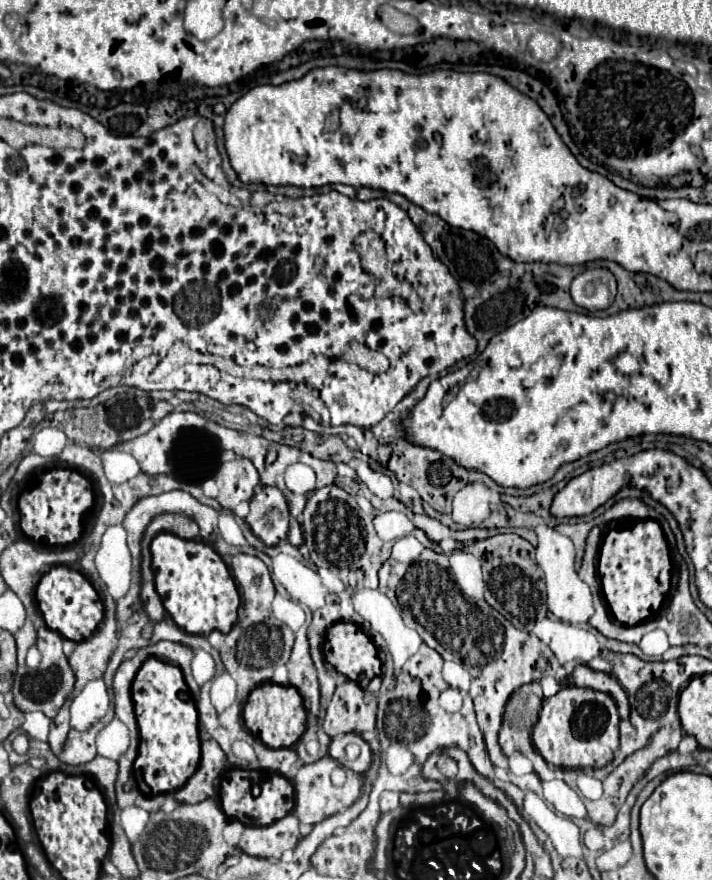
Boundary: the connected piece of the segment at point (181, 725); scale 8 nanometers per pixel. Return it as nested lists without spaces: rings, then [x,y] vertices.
[[[156,657],[146,659],[132,683],[132,699],[140,731],[134,767],[142,771],[142,777],[154,795],[180,789],[194,775],[200,761],[198,713],[182,671]]]

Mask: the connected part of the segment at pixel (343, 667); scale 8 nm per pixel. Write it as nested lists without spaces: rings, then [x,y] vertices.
[[[334,623],[328,629],[328,645],[324,649],[326,661],[344,677],[368,687],[380,675],[380,659],[374,643],[354,623]]]

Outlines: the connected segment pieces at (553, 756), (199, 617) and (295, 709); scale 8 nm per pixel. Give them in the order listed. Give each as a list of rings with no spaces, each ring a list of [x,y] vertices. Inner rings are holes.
[[[566,685],[554,697],[544,699],[538,723],[534,725],[534,747],[546,763],[564,769],[600,769],[612,761],[618,747],[618,709],[610,695]]]
[[[160,533],[154,537],[150,553],[156,591],[164,601],[166,613],[180,629],[194,635],[210,635],[212,631],[226,633],[232,629],[238,619],[240,595],[226,563],[210,545]],[[224,617],[228,617],[228,621]]]
[[[262,683],[246,699],[244,723],[252,731],[252,735],[260,737],[260,741],[268,747],[272,747],[272,749],[292,747],[304,733],[304,725],[306,725],[306,711],[302,707],[302,697],[290,685]]]

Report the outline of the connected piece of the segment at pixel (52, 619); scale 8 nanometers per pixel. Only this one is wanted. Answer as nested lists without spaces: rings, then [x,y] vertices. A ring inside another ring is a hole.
[[[56,565],[46,575],[42,575],[36,587],[36,601],[38,601],[38,609],[42,611],[46,625],[52,631],[58,631],[62,637],[76,641],[76,643],[86,639],[104,617],[102,601],[98,593],[94,591],[94,587],[90,585],[90,581],[82,573],[66,565]]]

